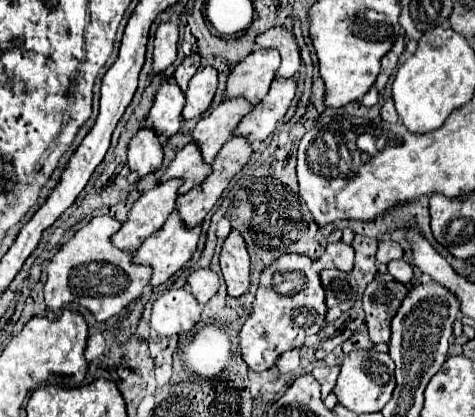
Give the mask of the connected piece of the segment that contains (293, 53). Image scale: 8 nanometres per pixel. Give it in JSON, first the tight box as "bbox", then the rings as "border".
{"bbox":[256,26,300,76],"border":[[[274,26],[262,34],[256,36],[256,44],[262,48],[278,48],[280,56],[282,56],[282,64],[276,72],[276,76],[294,76],[300,68],[300,48],[296,44],[296,36],[292,34],[292,30],[288,30],[286,26]]]}

